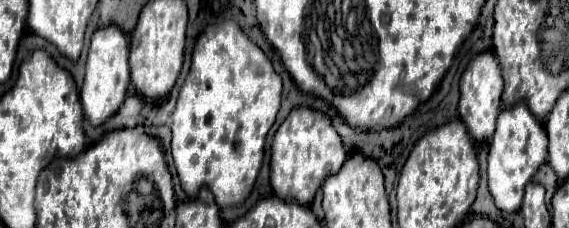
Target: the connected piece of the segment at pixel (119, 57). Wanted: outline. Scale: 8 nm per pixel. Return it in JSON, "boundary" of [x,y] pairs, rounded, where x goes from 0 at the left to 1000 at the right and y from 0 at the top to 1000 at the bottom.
{"boundary":[[[190,105],[172,123],[162,149],[158,175],[158,219],[155,219],[155,263],[151,263],[151,325],[148,325],[148,368],[141,395],[141,439],[144,439],[144,482],[148,509],[158,526],[158,544],[176,553],[186,518],[193,518],[218,447],[218,421],[228,377],[228,298],[225,298],[225,158],[221,140],[204,114]]]}

